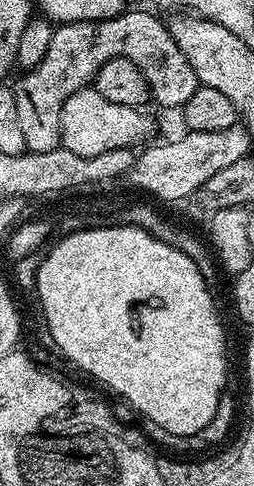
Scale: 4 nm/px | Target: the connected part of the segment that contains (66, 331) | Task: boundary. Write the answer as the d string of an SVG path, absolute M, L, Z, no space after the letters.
M133 225L105 226L95 229L81 229L59 237L59 242L51 245L46 259L36 272L34 292L39 293L38 308L43 311L48 323L48 331L54 341L54 348L60 349L77 368L88 373L95 381L108 385L119 397L124 397L143 417L148 417L159 429L179 439L197 435L217 415L219 401L224 397L227 385L227 337L223 334L223 321L219 318L219 309L215 306L213 293L206 286L203 273L195 262L184 252L169 243L162 242L153 234Z

